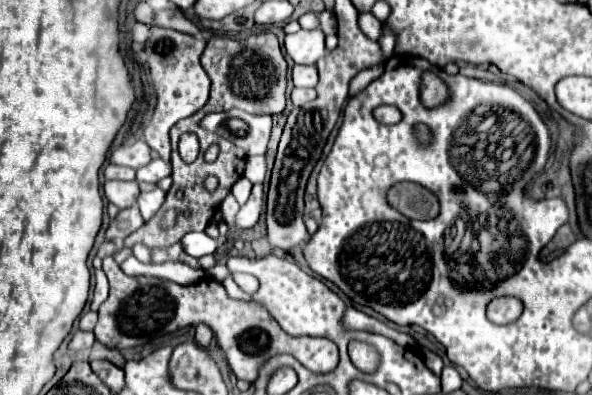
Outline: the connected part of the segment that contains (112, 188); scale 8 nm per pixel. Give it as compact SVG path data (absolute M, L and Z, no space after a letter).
M107 180L105 186L105 196L111 204L115 204L119 210L125 210L137 202L139 196L139 186L137 182L121 182L121 180Z

